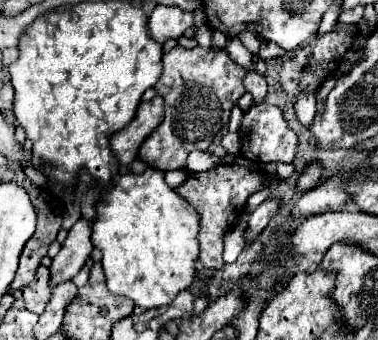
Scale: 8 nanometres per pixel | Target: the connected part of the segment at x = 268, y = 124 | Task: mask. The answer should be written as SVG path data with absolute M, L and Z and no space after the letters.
M252 104L244 114L242 114L242 124L240 124L240 156L256 162L256 164L268 164L268 162L292 162L298 154L298 134L288 128L286 120L282 118L282 110L270 104Z

